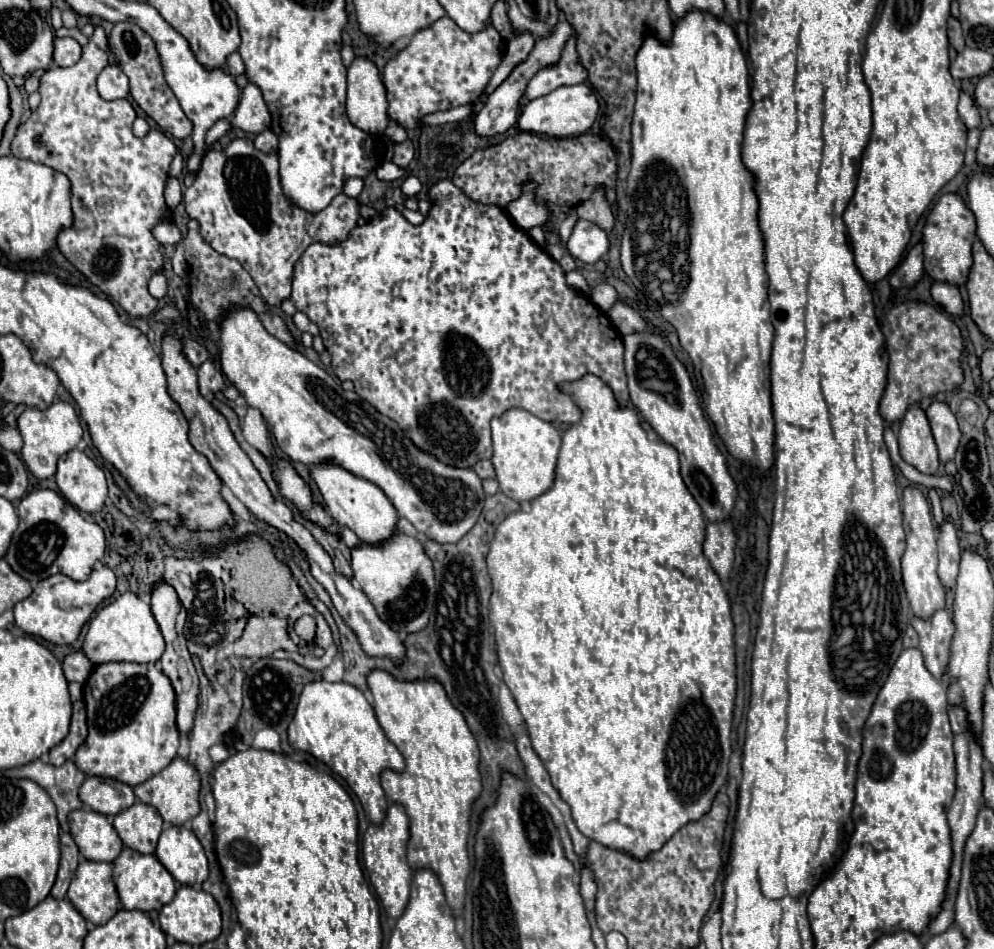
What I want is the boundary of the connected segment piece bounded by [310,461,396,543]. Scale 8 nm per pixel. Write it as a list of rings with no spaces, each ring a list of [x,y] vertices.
[[[330,461],[310,465],[310,477],[318,485],[318,489],[324,497],[326,513],[338,525],[352,529],[360,537],[360,541],[380,543],[392,535],[392,531],[396,527],[396,509],[392,507],[390,499],[384,495],[384,491],[380,487],[376,487],[374,483],[370,483],[362,477],[352,475],[344,467],[330,463]]]

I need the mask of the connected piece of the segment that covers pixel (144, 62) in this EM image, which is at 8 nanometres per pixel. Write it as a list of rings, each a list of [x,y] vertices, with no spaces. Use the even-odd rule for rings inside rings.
[[[124,21],[124,23],[116,23],[114,25],[114,29],[110,31],[110,37],[108,37],[108,43],[110,43],[110,51],[114,53],[114,59],[116,59],[118,67],[130,79],[130,95],[132,95],[132,99],[142,107],[142,111],[148,117],[152,117],[162,127],[162,131],[170,133],[176,139],[186,139],[192,133],[194,125],[184,115],[178,99],[174,97],[172,89],[164,81],[162,65],[160,65],[160,59],[158,59],[158,53],[156,53],[152,37],[148,33],[144,33],[138,25]]]

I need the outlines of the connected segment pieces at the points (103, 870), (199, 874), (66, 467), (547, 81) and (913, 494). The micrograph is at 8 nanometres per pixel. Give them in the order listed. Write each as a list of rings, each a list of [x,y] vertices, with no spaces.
[[[82,861],[70,883],[68,899],[86,921],[94,925],[108,923],[118,911],[112,865],[104,861]]]
[[[184,825],[164,829],[156,847],[158,861],[182,885],[200,885],[208,879],[208,859],[194,831]]]
[[[72,449],[58,459],[56,483],[62,495],[84,513],[100,511],[108,497],[104,471],[78,449]]]
[[[576,33],[566,41],[562,49],[562,57],[558,63],[548,65],[540,69],[526,85],[524,97],[526,99],[536,99],[542,97],[562,85],[578,85],[586,81],[586,69],[578,61],[578,51],[576,51]]]
[[[910,485],[902,491],[902,513],[904,513],[904,531],[906,531],[906,551],[902,555],[902,579],[914,615],[928,619],[936,609],[944,609],[946,595],[936,575],[936,567],[938,567],[936,527],[932,523],[930,503],[920,489]]]

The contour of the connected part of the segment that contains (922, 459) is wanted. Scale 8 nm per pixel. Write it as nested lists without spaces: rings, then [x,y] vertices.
[[[918,405],[908,407],[898,431],[898,445],[900,457],[912,467],[916,467],[920,473],[934,475],[938,471],[938,449],[928,419]]]

